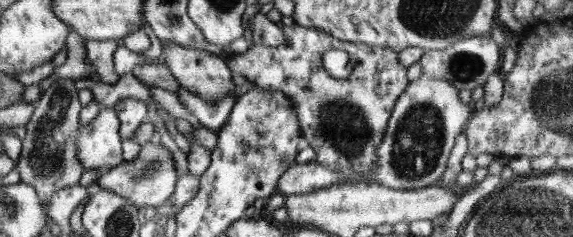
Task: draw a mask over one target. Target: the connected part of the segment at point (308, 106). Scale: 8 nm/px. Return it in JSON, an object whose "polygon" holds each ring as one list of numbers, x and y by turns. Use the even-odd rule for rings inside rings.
{"polygon":[[280,24,280,28,287,39,287,44,271,47,251,46,245,53,234,54,234,57,227,62,228,67,251,81,252,88,279,90,288,96,298,116,300,134,314,149,315,160,333,173,353,175,355,181,350,182,365,182,367,173,371,173,371,169,375,167,377,149,385,136,393,107,399,95,410,83,407,79,407,67,401,64,398,53,391,48,373,48,367,44,348,43,329,36,327,32,319,32,315,28,304,28,296,24,293,26],[329,48,344,50,350,56,353,70,347,78,333,78,323,68,322,56]]}

